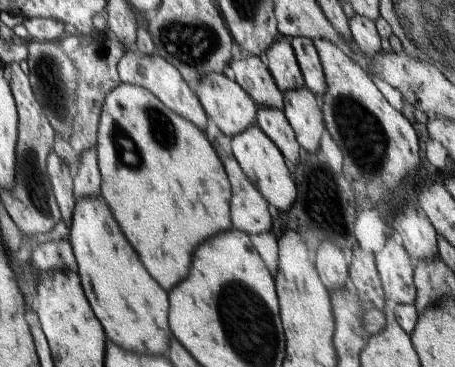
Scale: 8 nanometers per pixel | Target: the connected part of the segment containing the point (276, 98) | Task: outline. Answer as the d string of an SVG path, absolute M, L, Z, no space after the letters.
M244 54L238 60L231 60L229 67L234 71L234 81L246 92L256 106L269 107L270 109L277 109L284 111L284 96L277 88L273 77L270 75L267 66L259 57Z

